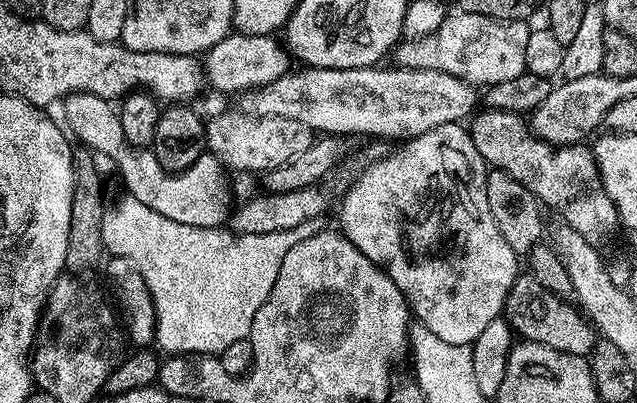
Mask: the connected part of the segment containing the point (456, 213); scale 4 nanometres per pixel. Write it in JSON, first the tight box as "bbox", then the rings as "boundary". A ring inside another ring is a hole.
{"bbox":[338,123,521,345],"boundary":[[[459,123],[442,125],[433,131],[425,131],[420,137],[404,140],[400,145],[403,146],[396,153],[381,161],[373,161],[368,164],[367,168],[355,178],[354,184],[343,194],[341,204],[338,206],[338,209],[340,208],[339,221],[343,224],[341,232],[344,237],[351,240],[353,247],[357,247],[357,251],[361,251],[361,255],[365,255],[373,264],[384,269],[389,275],[389,279],[393,279],[393,283],[397,283],[401,295],[407,300],[407,308],[411,310],[414,320],[418,324],[426,327],[433,335],[437,335],[437,339],[445,339],[445,343],[470,345],[477,339],[477,335],[481,335],[481,331],[485,331],[485,327],[489,327],[491,321],[496,320],[502,314],[509,291],[513,287],[516,277],[521,273],[520,258],[509,247],[509,243],[505,243],[505,235],[501,235],[501,231],[497,231],[497,223],[493,223],[493,215],[489,211],[489,199],[485,195],[488,166],[481,159],[477,147],[473,147],[470,132]]]}

